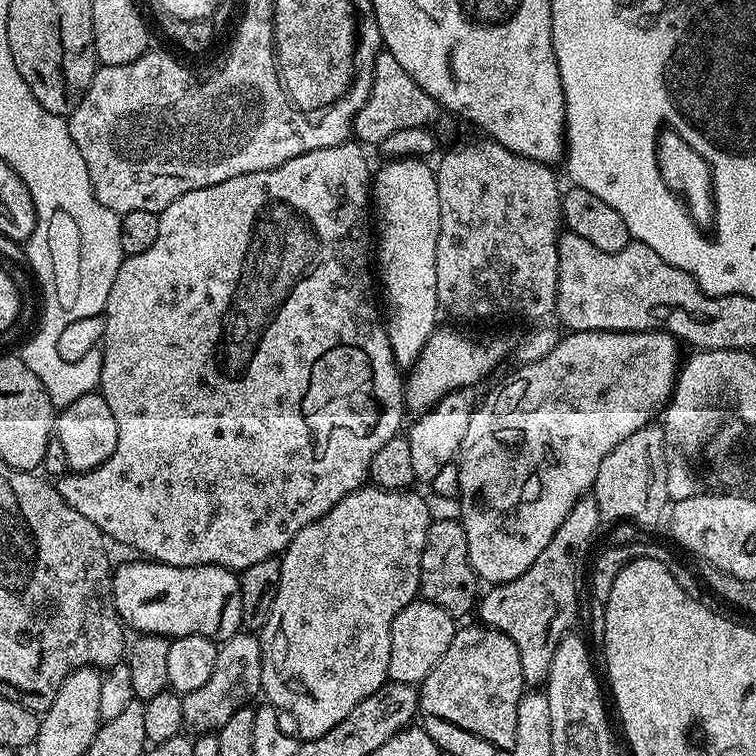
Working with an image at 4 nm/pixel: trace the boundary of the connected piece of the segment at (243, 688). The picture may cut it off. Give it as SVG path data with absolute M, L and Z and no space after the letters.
M241 630L217 647L214 674L210 674L206 686L187 693L182 699L184 728L192 734L212 734L230 717L249 703L251 696L260 696L262 689L262 646L259 635Z

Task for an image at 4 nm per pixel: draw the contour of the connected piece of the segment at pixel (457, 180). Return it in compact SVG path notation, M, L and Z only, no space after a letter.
M479 138L469 144L460 144L452 148L435 165L438 182L438 206L440 207L440 229L438 230L438 254L434 262L434 274L438 274L438 302L441 309L460 320L492 320L495 316L521 316L524 320L540 322L543 316L551 317L556 311L556 295L558 294L558 246L562 235L562 187L556 181L551 167L542 162L534 162L530 158L522 158L497 140Z

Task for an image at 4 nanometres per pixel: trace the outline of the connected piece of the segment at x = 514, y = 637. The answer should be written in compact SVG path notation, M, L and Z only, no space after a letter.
M591 498L580 500L566 514L566 522L558 526L554 538L550 538L550 546L534 558L534 566L526 570L518 578L505 584L494 584L487 589L488 593L481 595L478 600L479 623L491 626L506 634L514 646L518 646L518 654L522 658L522 674L524 683L528 686L540 686L547 681L550 662L554 662L554 650L558 650L561 640L573 631L572 623L576 620L576 567L580 564L580 552L584 552L592 544L596 531L602 527L598 502Z

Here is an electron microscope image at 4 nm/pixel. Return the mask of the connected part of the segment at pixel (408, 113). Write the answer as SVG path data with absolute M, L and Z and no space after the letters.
M381 50L374 62L374 82L370 86L370 98L366 98L366 106L358 110L352 123L355 139L361 145L379 146L394 130L410 130L411 128L426 128L435 125L435 120L442 115L442 109L406 70L394 59L394 54Z

